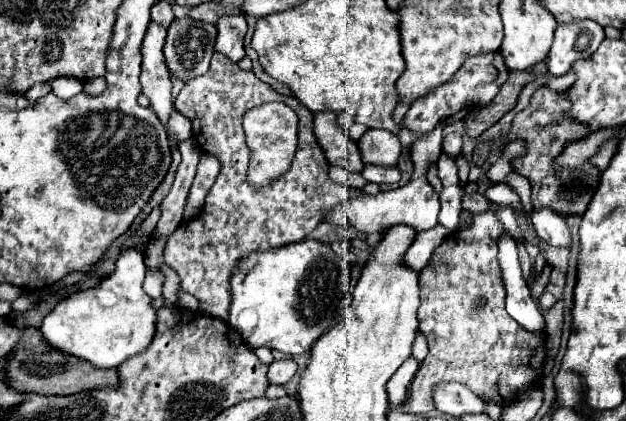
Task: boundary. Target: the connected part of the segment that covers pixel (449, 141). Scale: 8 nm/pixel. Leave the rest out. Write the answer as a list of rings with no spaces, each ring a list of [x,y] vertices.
[[[459,132],[447,134],[443,138],[443,152],[449,154],[451,158],[457,158],[461,154],[461,144],[463,144],[463,140],[461,140],[461,134]]]

